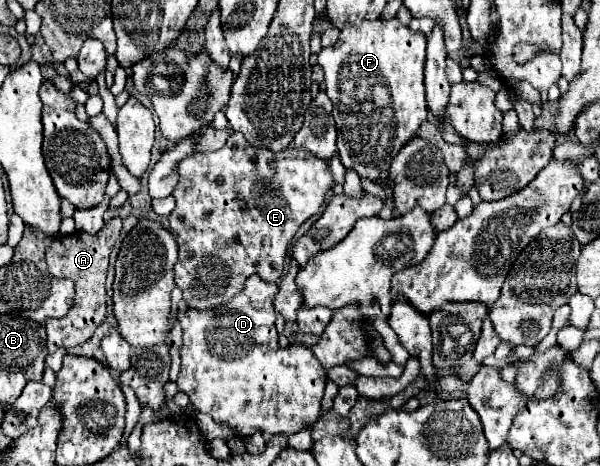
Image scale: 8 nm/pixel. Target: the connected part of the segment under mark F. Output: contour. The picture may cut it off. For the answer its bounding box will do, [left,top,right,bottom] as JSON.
[318,19,428,179]

